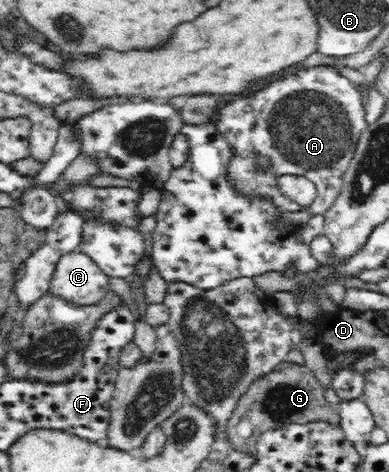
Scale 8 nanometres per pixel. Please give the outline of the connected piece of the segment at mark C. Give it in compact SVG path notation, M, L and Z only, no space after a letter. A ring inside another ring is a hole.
M81 251L62 256L52 278L52 294L78 305L96 304L109 291L111 278Z

